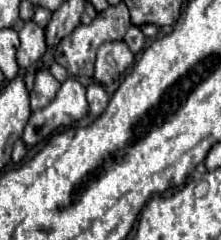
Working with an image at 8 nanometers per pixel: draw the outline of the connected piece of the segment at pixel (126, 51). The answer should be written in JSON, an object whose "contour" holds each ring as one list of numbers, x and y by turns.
{"contour":[[109,41,99,47,95,61,95,81,109,85,133,63,133,53,123,41]]}

